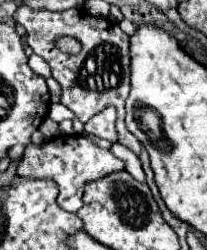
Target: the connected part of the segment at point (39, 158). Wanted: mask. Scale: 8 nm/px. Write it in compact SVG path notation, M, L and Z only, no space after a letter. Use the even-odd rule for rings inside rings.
M60 135L54 139L48 139L40 145L28 145L24 151L24 157L18 163L16 175L22 179L50 179L58 185L58 205L70 213L76 213L82 207L82 193L84 185L88 181L100 179L102 175L108 175L110 171L124 169L124 163L116 159L108 149L96 147L92 141L88 141L82 135Z

